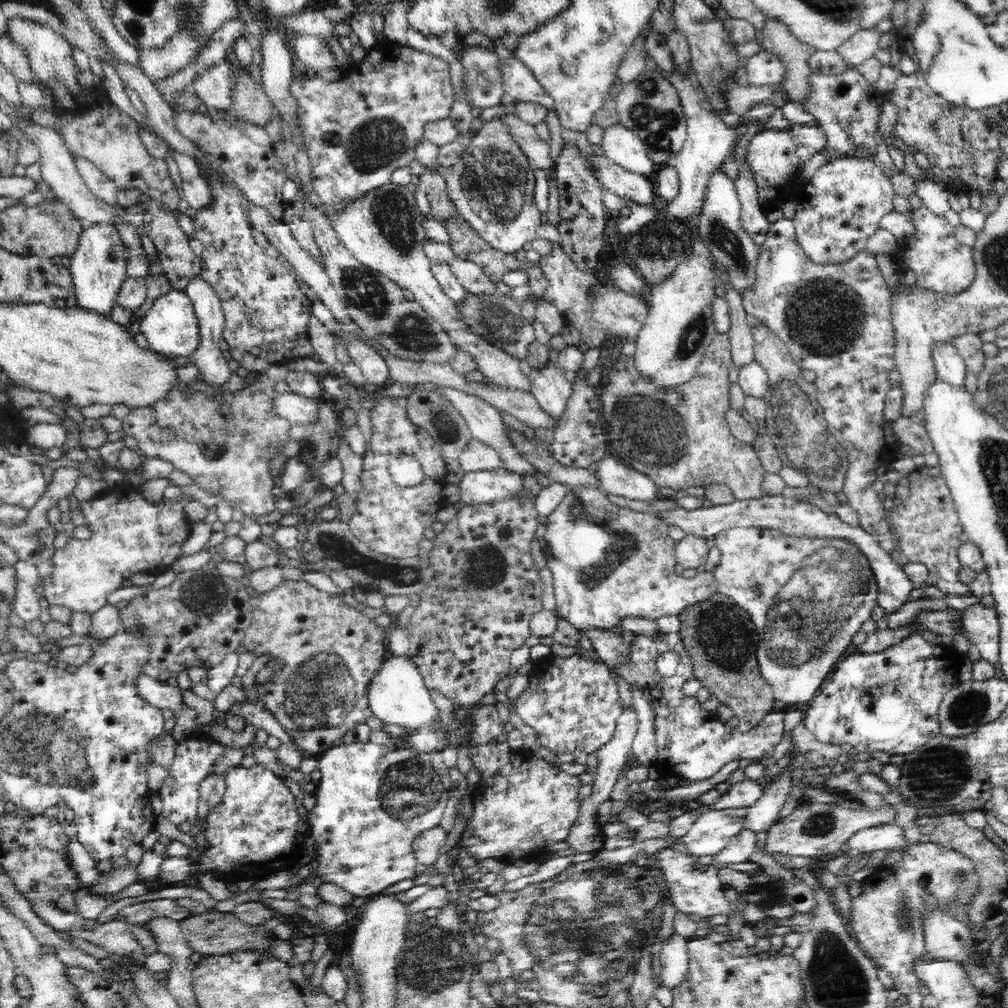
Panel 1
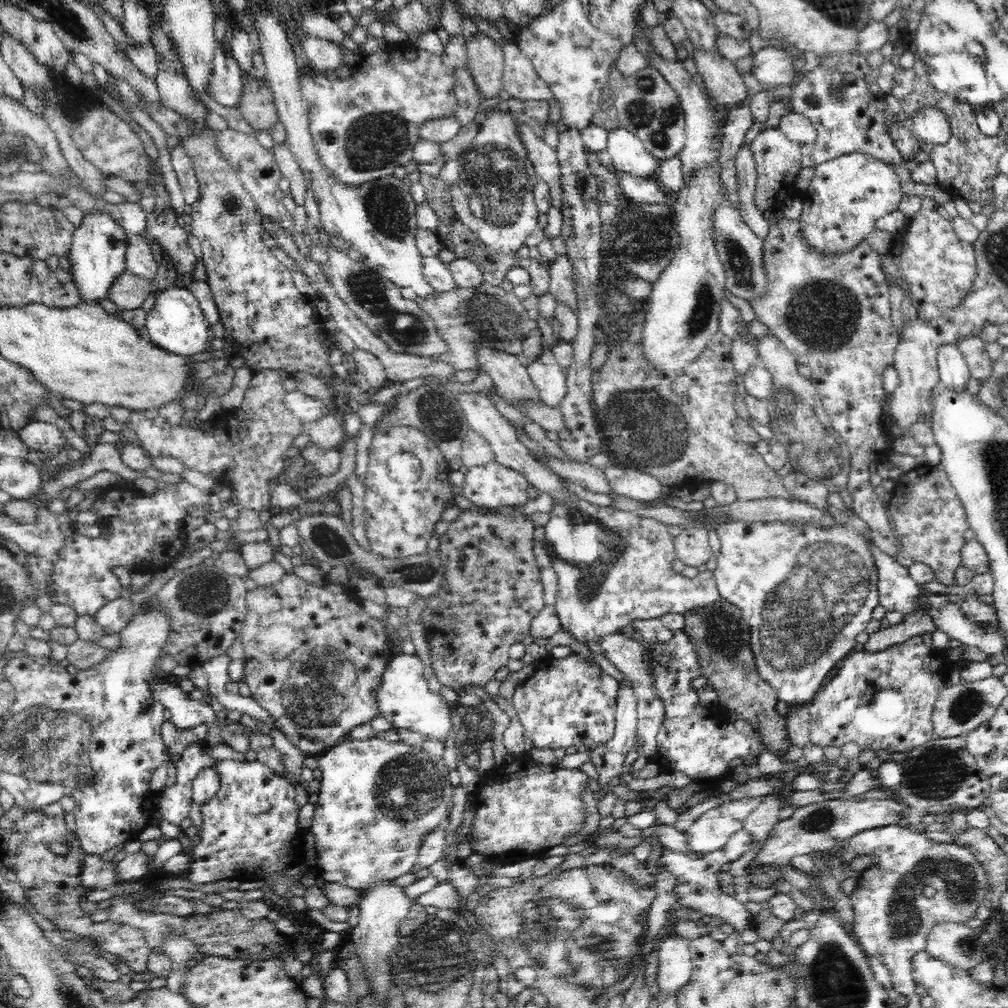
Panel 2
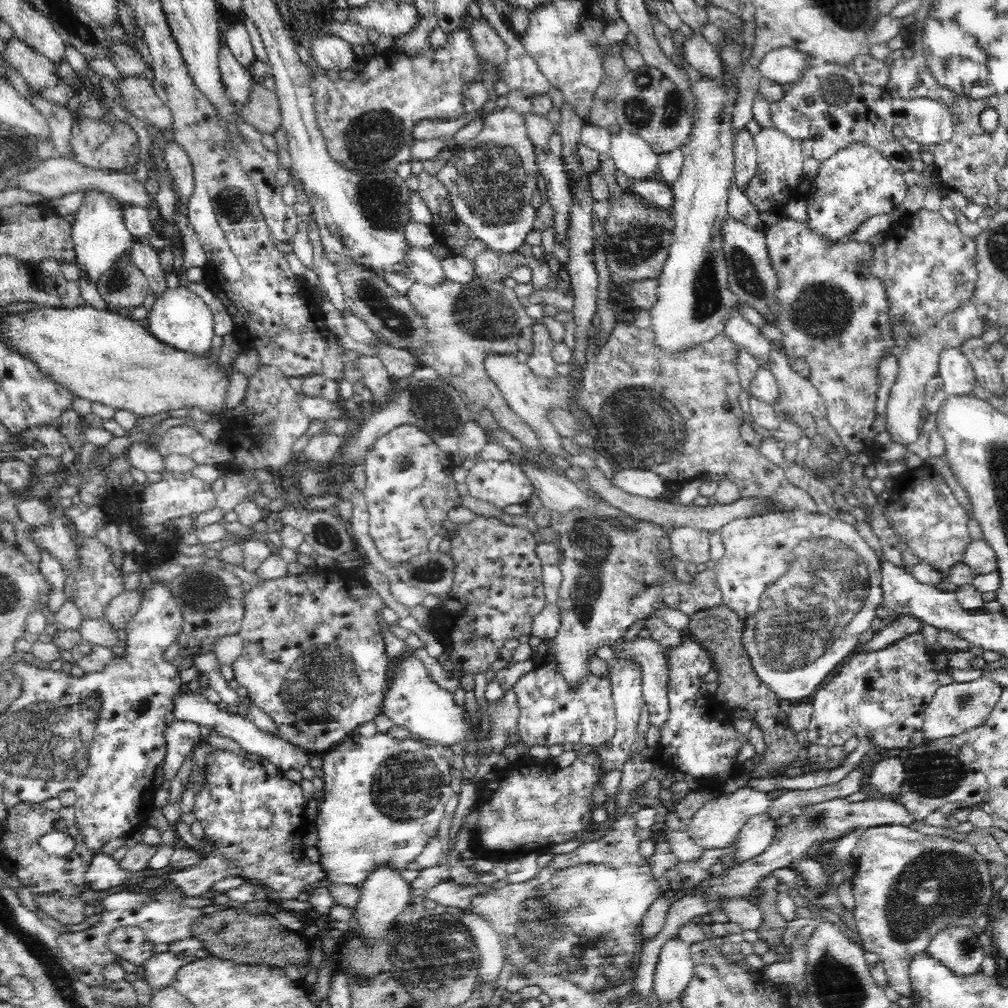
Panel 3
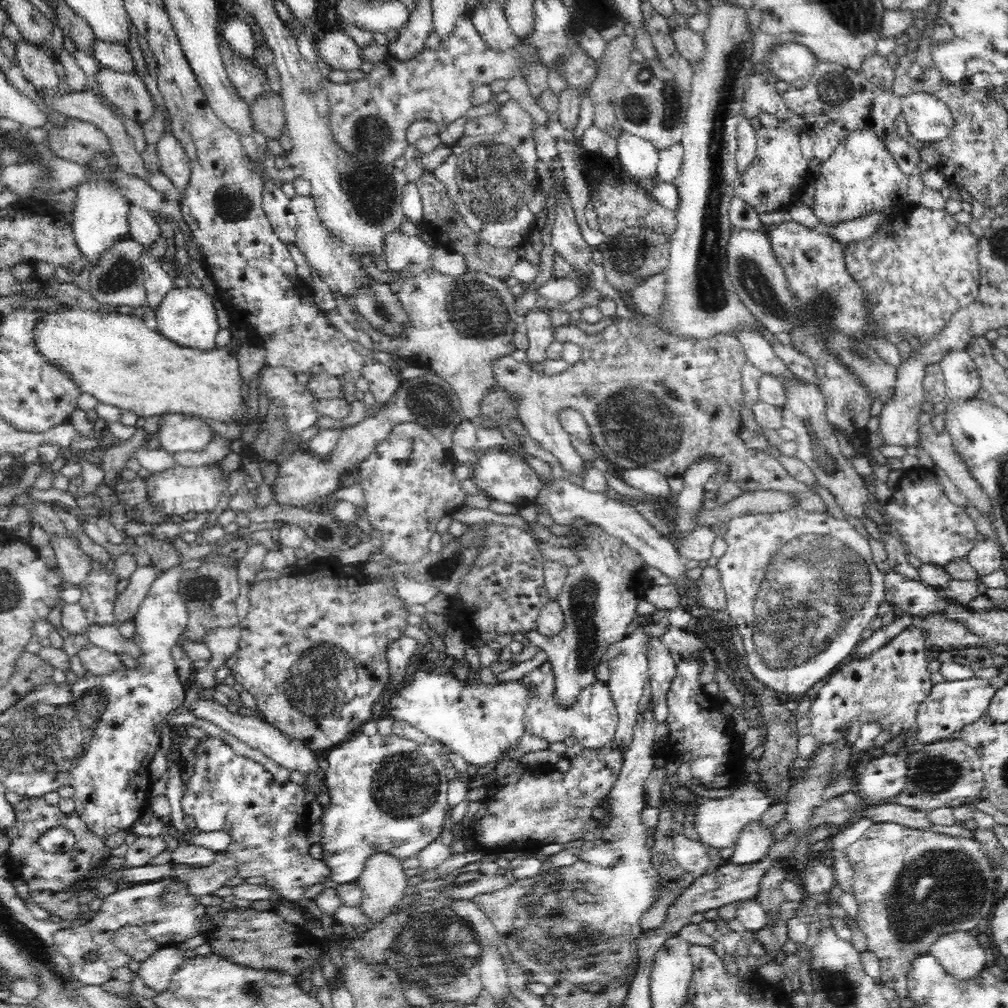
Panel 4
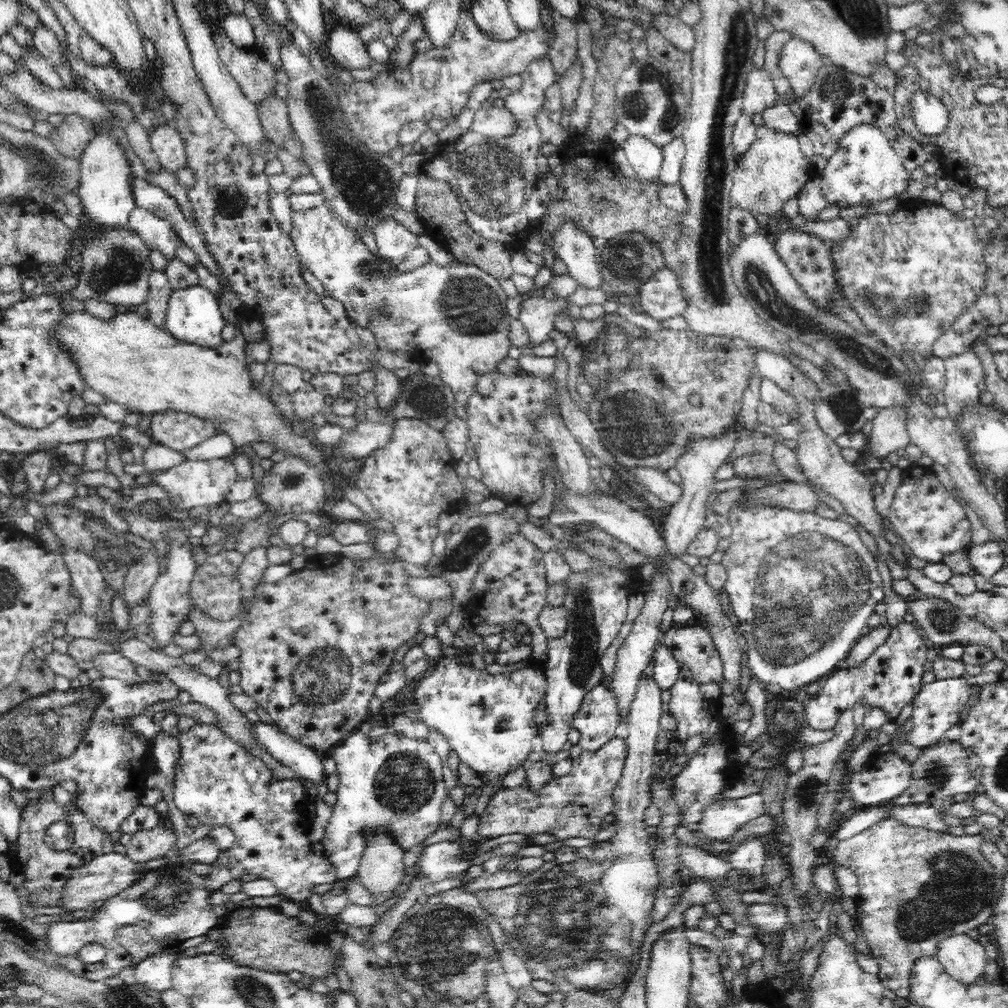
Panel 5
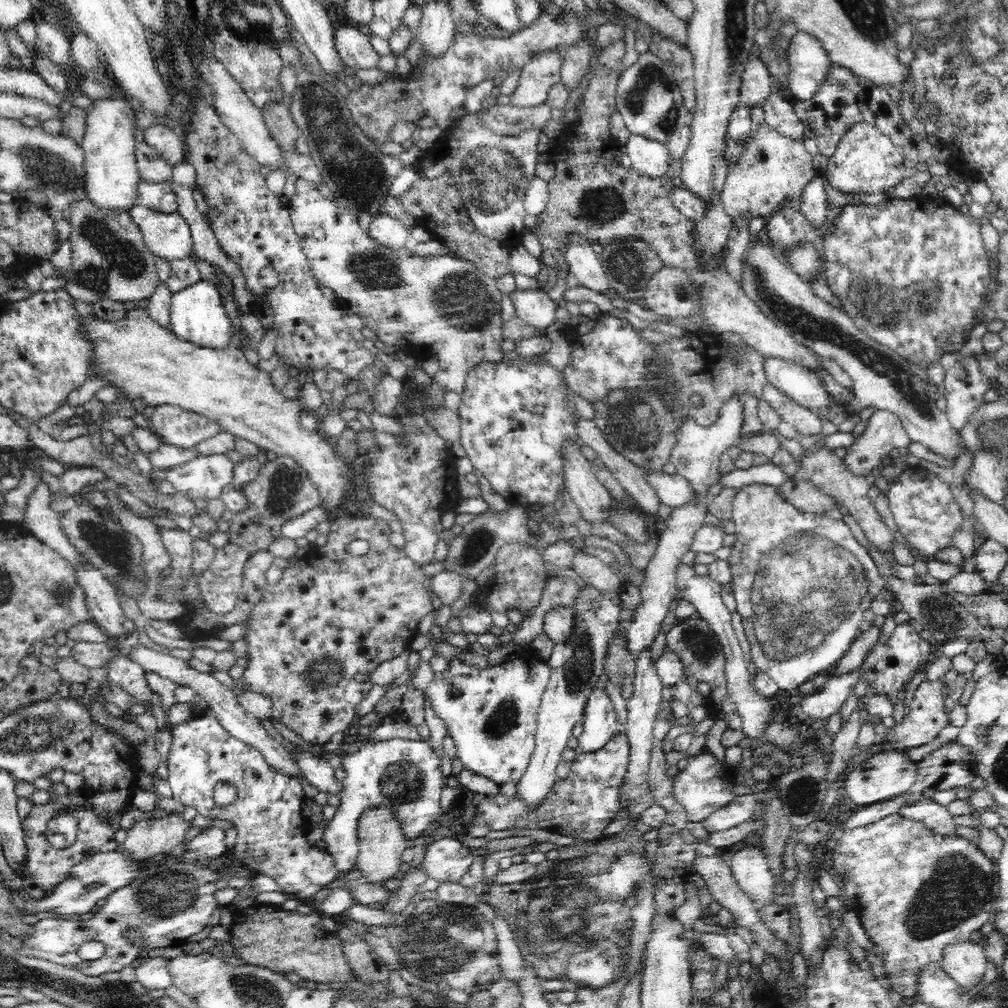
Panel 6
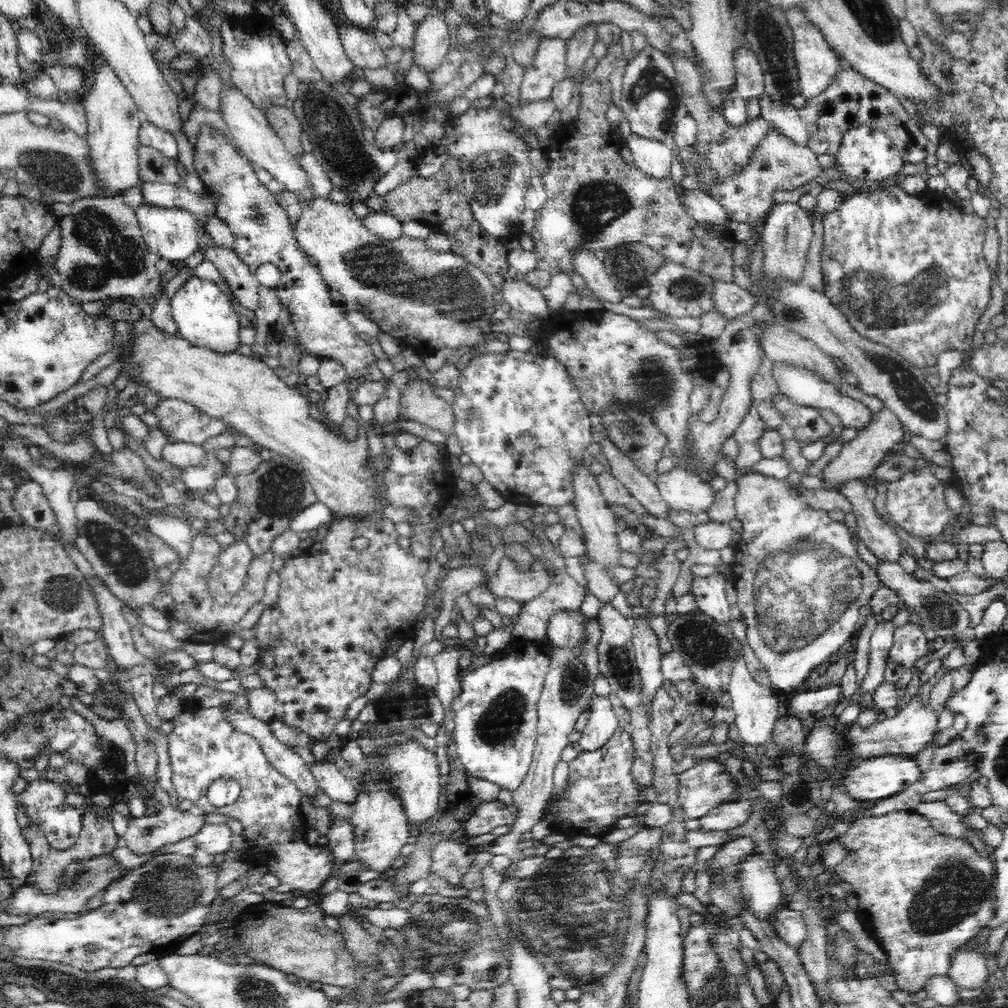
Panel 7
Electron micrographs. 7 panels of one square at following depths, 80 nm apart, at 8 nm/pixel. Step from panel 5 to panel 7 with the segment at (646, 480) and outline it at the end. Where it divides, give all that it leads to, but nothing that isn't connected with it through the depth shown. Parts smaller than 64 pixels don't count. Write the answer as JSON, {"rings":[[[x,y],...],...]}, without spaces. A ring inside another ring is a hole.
{"rings":[[[678,467],[655,475],[653,480],[670,508],[686,510],[692,514],[707,512],[717,494],[708,482]]]}

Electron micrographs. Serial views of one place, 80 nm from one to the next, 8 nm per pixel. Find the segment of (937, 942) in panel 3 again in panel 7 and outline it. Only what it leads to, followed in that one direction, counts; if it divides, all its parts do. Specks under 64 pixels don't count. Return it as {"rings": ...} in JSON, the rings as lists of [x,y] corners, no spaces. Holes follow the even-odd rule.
{"rings":[[[965,946],[953,955],[949,977],[960,988],[974,990],[984,988],[990,978],[986,964],[987,956],[981,948],[966,950]]]}

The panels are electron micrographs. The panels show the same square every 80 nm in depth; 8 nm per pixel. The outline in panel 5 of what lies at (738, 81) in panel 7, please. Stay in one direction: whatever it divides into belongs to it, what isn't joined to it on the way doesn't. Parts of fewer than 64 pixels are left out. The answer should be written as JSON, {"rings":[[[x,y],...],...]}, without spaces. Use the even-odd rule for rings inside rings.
{"rings":[[[754,67],[748,73],[743,94],[743,112],[746,115],[758,114],[775,105],[780,97],[774,90],[772,78],[764,67]]]}

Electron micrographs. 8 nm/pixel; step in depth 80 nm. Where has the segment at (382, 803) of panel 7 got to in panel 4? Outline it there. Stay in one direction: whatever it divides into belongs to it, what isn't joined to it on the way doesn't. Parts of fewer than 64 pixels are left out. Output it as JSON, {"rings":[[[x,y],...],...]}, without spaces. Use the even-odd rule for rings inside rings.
{"rings":[[[381,853],[372,856],[367,862],[367,867],[356,883],[363,891],[358,907],[365,916],[369,930],[379,926],[400,904],[404,898],[406,880],[408,878],[402,864],[392,856]]]}

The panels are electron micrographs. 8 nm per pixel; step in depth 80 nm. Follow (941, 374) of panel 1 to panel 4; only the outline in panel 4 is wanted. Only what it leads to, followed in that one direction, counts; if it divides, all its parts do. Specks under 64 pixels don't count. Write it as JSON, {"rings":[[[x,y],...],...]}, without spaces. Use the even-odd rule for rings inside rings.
{"rings":[[[948,352],[939,364],[945,379],[946,402],[976,397],[981,389],[981,375],[968,352]]]}

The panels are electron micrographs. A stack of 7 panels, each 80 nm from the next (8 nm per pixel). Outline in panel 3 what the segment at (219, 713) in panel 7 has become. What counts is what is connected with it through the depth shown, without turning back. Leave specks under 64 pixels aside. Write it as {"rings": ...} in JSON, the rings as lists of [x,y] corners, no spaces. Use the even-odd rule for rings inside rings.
{"rings":[[[216,749],[214,753],[206,756],[206,779],[200,791],[195,795],[192,813],[196,814],[196,820],[204,829],[204,842],[201,860],[184,869],[166,866],[162,869],[146,868],[142,872],[125,872],[111,856],[99,853],[89,865],[85,875],[87,887],[94,891],[107,891],[112,887],[128,883],[142,883],[150,879],[169,880],[171,886],[178,887],[185,897],[200,897],[211,890],[212,885],[228,877],[242,877],[246,882],[259,882],[270,887],[280,895],[280,900],[296,899],[306,886],[312,886],[315,882],[324,880],[325,870],[320,862],[312,863],[305,856],[306,847],[303,844],[310,823],[305,817],[304,794],[300,782],[294,782],[283,777],[281,773],[275,776],[268,774],[263,763],[252,761],[238,756],[227,749]]]}

